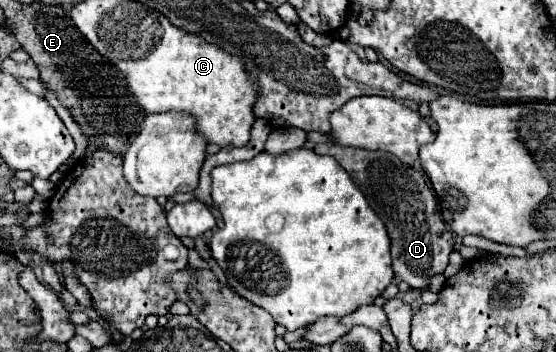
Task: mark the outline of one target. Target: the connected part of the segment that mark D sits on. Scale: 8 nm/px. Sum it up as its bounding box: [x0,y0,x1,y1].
[328,143,454,289]

